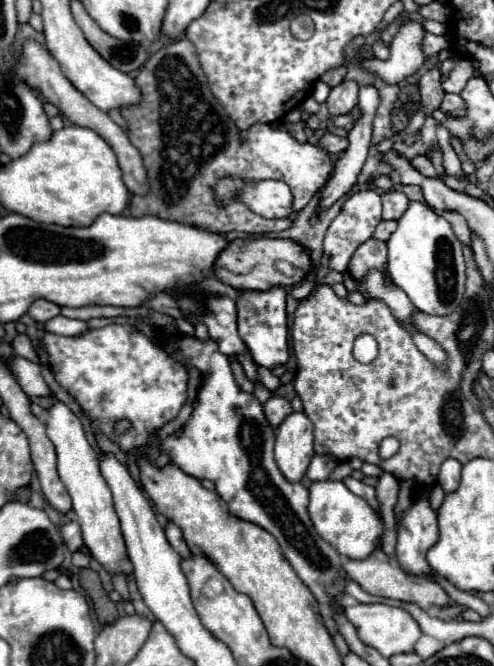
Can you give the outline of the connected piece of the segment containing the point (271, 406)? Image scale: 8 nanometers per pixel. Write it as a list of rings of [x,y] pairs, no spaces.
[[[273,395],[265,405],[265,415],[267,419],[271,421],[273,427],[279,427],[279,423],[283,421],[283,417],[287,417],[287,413],[291,413],[291,403],[285,399],[285,397],[279,397],[279,395]]]

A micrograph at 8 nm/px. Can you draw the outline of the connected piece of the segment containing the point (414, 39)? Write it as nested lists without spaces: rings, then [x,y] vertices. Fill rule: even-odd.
[[[417,21],[407,23],[401,27],[401,31],[395,35],[391,43],[391,57],[387,61],[371,59],[363,61],[363,67],[367,71],[377,73],[387,85],[395,85],[413,73],[417,73],[425,61],[421,51],[421,39],[423,39],[423,25]]]

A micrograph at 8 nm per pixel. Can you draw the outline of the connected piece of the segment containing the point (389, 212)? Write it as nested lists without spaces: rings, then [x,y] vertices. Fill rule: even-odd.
[[[387,191],[382,196],[383,220],[397,220],[403,215],[403,209],[407,209],[407,197],[399,191]]]

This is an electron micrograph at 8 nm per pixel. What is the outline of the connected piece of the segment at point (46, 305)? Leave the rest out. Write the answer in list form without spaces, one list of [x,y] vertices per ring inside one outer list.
[[[37,299],[37,301],[33,301],[33,305],[31,305],[31,309],[29,309],[27,313],[29,313],[31,319],[45,323],[45,321],[49,321],[51,317],[57,317],[57,315],[61,313],[61,307],[55,305],[55,303],[51,303],[51,301]]]

